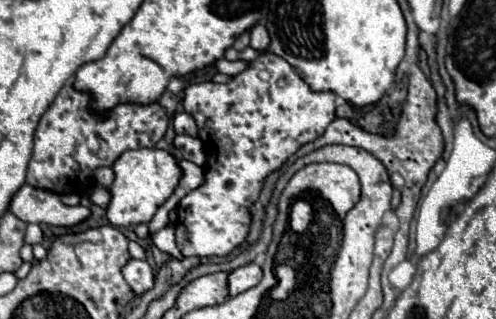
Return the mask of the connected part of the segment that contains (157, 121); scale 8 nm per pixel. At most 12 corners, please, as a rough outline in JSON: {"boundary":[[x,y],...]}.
{"boundary":[[66,85],[38,123],[26,183],[86,195],[94,169],[154,147],[158,103],[88,111]]}

